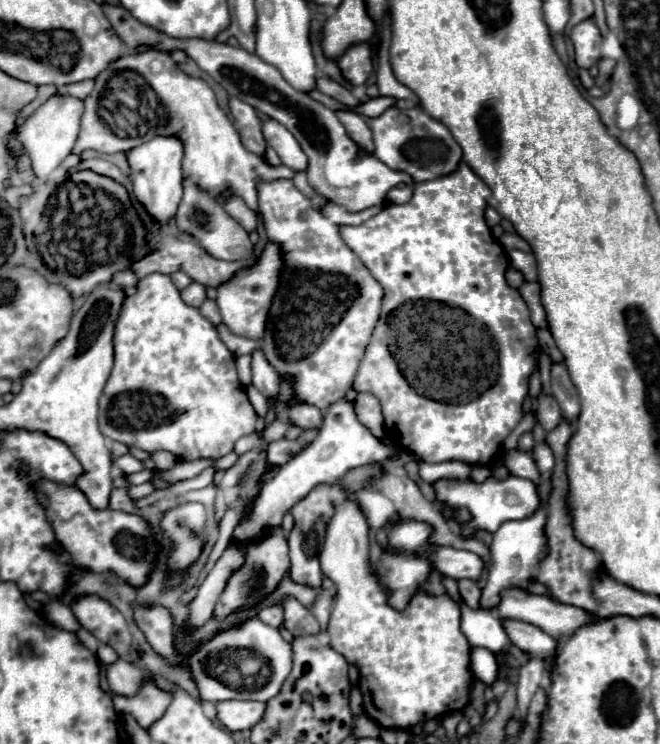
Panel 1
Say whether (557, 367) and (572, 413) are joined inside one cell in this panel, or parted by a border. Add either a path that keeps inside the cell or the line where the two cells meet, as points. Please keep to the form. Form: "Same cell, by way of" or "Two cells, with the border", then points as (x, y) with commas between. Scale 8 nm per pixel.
Same cell, by way of (568, 390)

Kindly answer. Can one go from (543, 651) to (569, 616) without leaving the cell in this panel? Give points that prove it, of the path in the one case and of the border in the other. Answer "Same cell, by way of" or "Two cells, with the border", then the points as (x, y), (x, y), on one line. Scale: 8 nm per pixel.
Two cells, with the border (501, 619), (509, 618), (534, 624), (540, 630), (555, 638), (558, 644)

